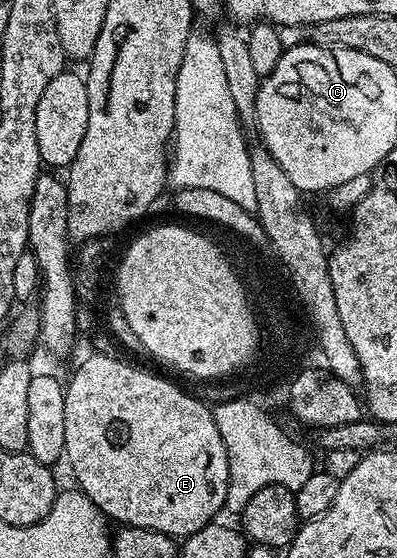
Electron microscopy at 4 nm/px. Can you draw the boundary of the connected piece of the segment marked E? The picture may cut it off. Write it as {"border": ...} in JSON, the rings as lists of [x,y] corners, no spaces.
{"border":[[[92,355],[77,370],[73,373],[73,378],[67,381],[65,385],[65,406],[63,407],[63,431],[65,432],[65,456],[64,460],[69,461],[69,465],[73,468],[73,477],[75,480],[76,488],[80,489],[81,492],[86,493],[90,499],[93,500],[99,508],[101,508],[102,513],[105,514],[106,518],[110,522],[118,521],[116,524],[118,526],[124,527],[126,525],[134,525],[135,527],[143,527],[144,529],[150,529],[151,531],[159,531],[160,533],[165,533],[168,537],[174,539],[184,539],[190,537],[195,531],[199,531],[204,525],[210,524],[214,520],[213,517],[217,512],[222,512],[225,509],[225,500],[227,499],[227,483],[229,482],[229,464],[227,463],[227,447],[223,447],[223,435],[219,435],[219,427],[215,427],[215,419],[213,418],[212,408],[207,404],[204,405],[197,397],[192,397],[189,393],[184,393],[177,385],[172,385],[165,377],[156,377],[153,373],[148,373],[145,369],[136,369],[133,365],[128,365],[125,361],[120,361],[117,355]]]}

